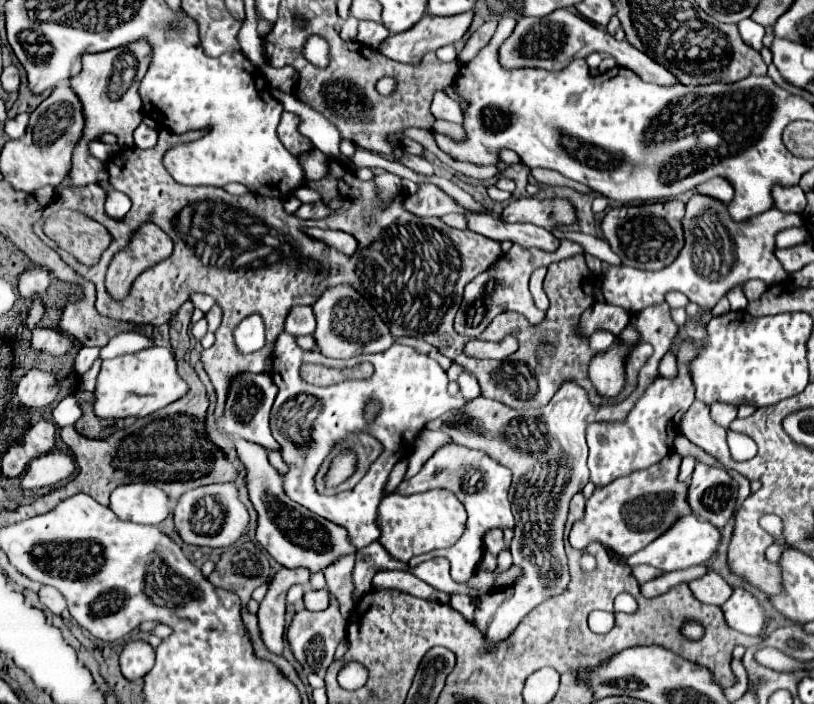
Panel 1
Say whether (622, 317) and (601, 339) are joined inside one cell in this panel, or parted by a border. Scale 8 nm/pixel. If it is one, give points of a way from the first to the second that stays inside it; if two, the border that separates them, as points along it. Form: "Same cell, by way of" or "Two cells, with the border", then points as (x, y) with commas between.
Two cells, with the border (589, 337), (598, 328), (609, 330), (610, 332), (614, 333), (614, 336), (617, 337)

